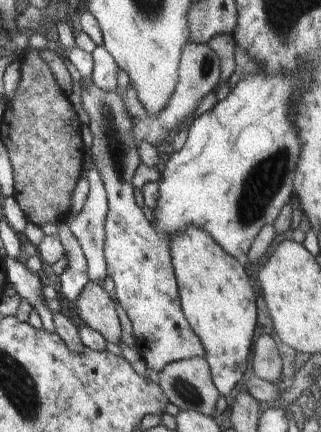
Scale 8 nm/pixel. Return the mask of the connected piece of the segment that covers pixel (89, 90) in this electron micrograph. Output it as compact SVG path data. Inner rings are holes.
M92 82L88 85L82 83L82 104L90 119L90 132L93 137L91 148L92 159L95 160L97 170L102 176L103 186L107 193L107 216L105 219L104 257L107 261L107 276L112 278L116 285L116 298L126 311L136 339L136 350L144 359L150 371L160 373L168 364L183 359L195 357L205 358L205 349L200 338L191 330L188 320L181 310L175 271L173 268L168 239L160 234L145 218L143 210L139 208L134 198L134 188L130 179L134 177L138 166L142 164L139 154L134 148L131 132L131 121L125 112L124 104L117 93L103 92Z

